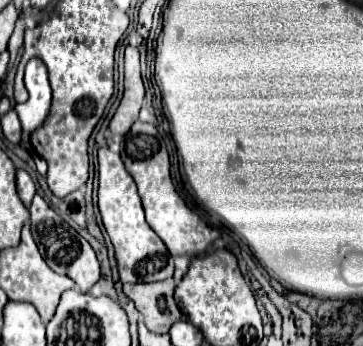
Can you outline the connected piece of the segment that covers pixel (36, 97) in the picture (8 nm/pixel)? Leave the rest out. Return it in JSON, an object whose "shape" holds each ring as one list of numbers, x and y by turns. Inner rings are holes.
{"shape":[[34,58,26,66,24,76,29,99,25,103,16,104,16,112,22,124,22,136,28,138,42,122,46,122,52,104,52,89,49,83,48,71,42,60]]}

